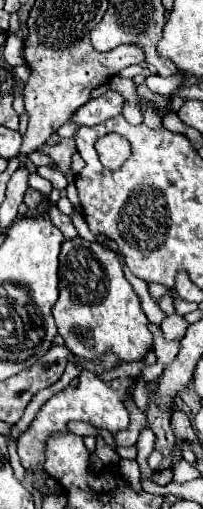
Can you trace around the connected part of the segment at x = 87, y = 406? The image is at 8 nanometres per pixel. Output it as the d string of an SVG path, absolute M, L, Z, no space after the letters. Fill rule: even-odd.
M83 371L79 375L77 387L65 387L63 391L55 393L37 413L31 427L17 439L17 449L21 457L21 465L31 471L43 471L45 461L45 441L53 431L67 431L69 421L85 421L93 427L103 427L111 433L119 429L127 429L129 425L129 413L123 405L123 399L131 397L131 383L133 379L115 379L115 381L99 381L93 373Z

